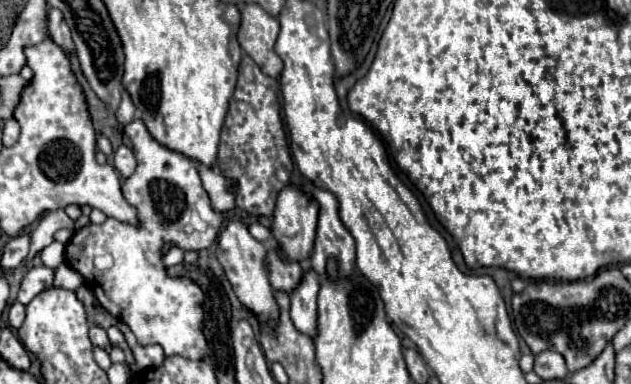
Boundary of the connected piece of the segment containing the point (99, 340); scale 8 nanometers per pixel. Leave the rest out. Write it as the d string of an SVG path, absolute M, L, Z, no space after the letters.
M90 326L90 340L92 340L94 346L100 346L100 348L106 348L110 344L106 330L100 328L100 326Z

